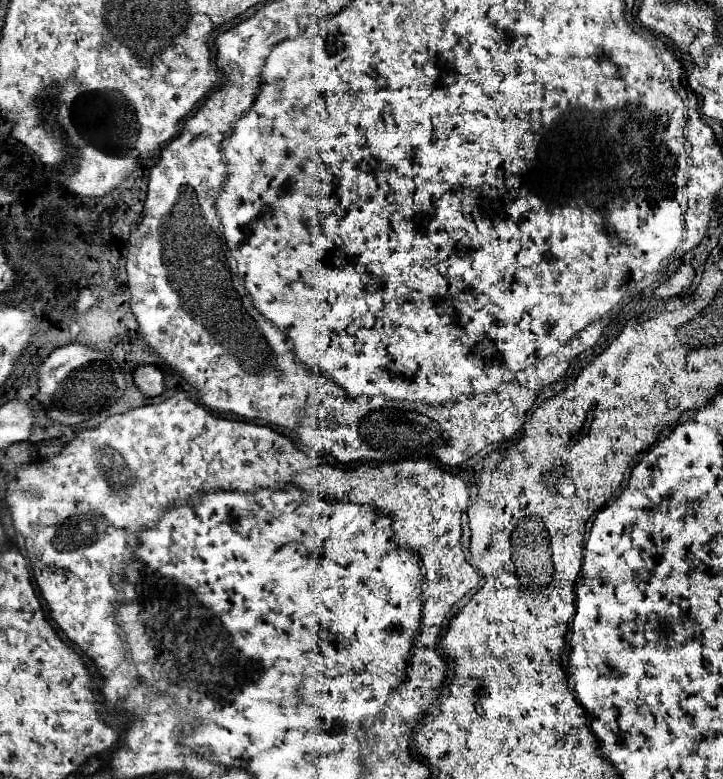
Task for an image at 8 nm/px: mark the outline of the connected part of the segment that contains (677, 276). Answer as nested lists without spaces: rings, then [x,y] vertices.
[[[681,264],[679,270],[663,284],[659,284],[654,291],[654,296],[657,299],[667,299],[671,296],[677,296],[681,294],[685,288],[689,288],[689,284],[693,282],[695,278],[695,270],[691,264]]]

